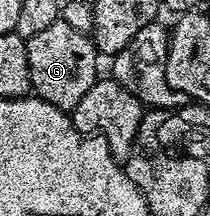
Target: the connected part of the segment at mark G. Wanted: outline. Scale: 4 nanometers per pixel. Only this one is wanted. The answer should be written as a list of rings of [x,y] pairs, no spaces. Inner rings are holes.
[[[62,21],[49,25],[49,29],[44,29],[42,33],[37,33],[37,37],[27,40],[27,52],[32,92],[63,111],[70,113],[96,81],[95,44],[90,34],[77,32],[72,25]]]

